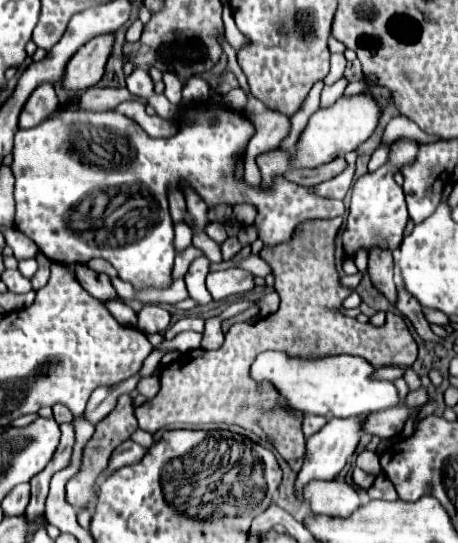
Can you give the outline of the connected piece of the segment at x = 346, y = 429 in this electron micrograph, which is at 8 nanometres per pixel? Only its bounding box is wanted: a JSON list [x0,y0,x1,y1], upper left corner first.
[295,417,363,503]

